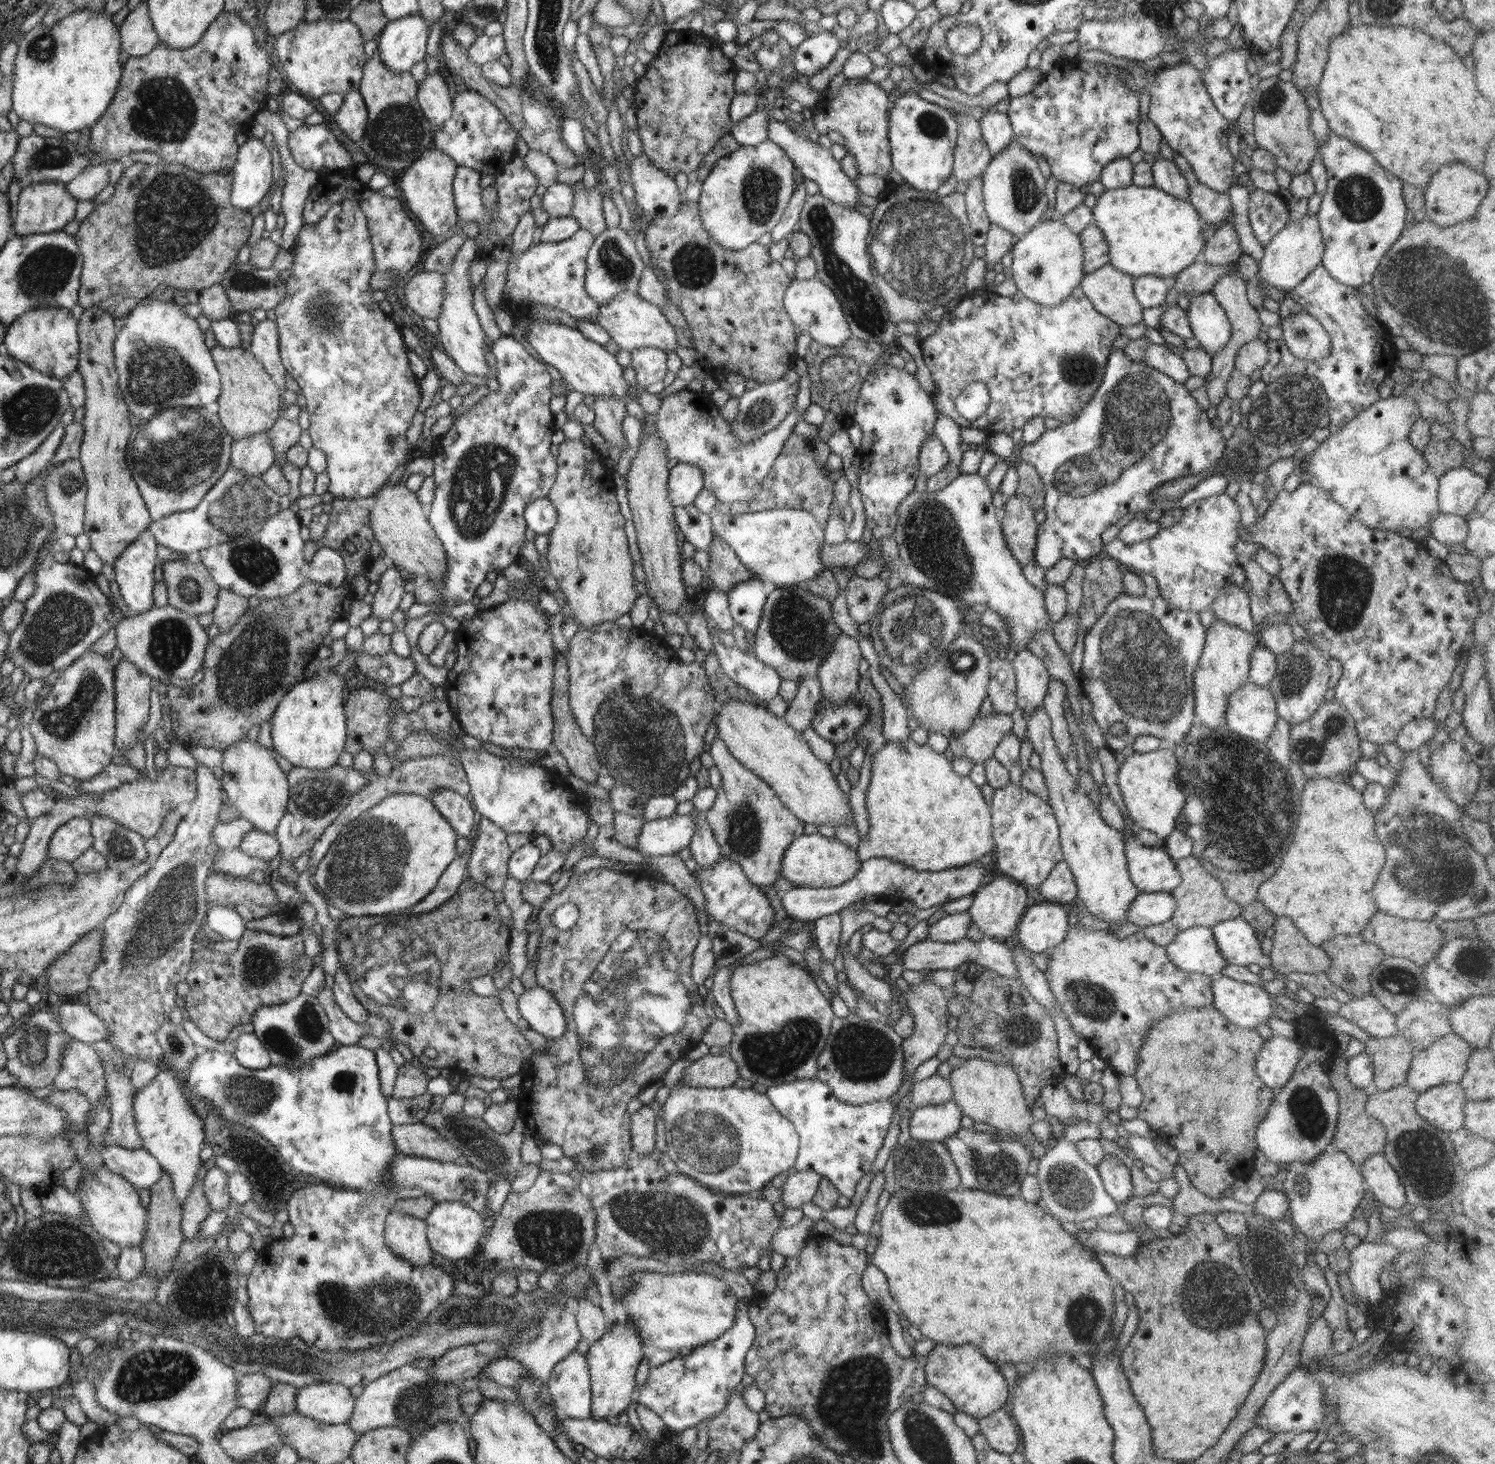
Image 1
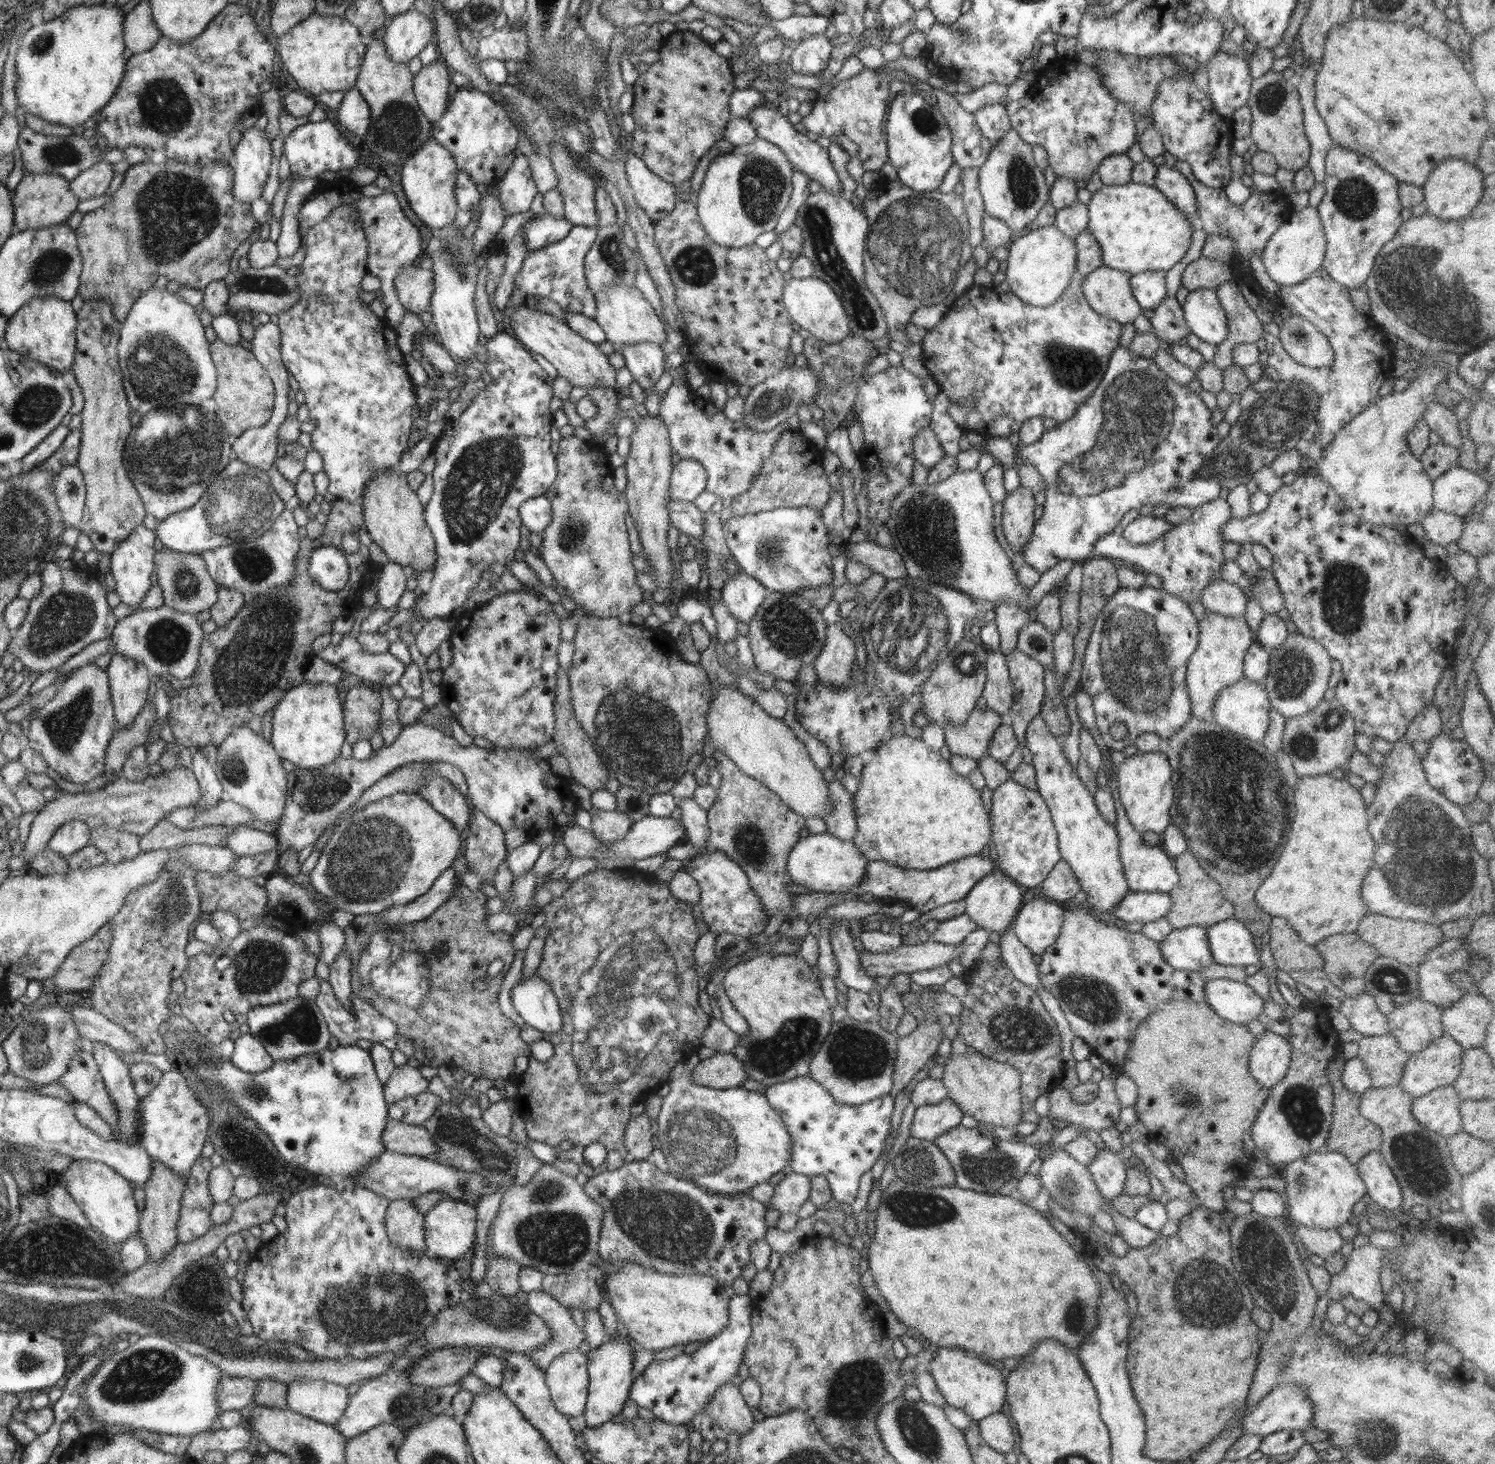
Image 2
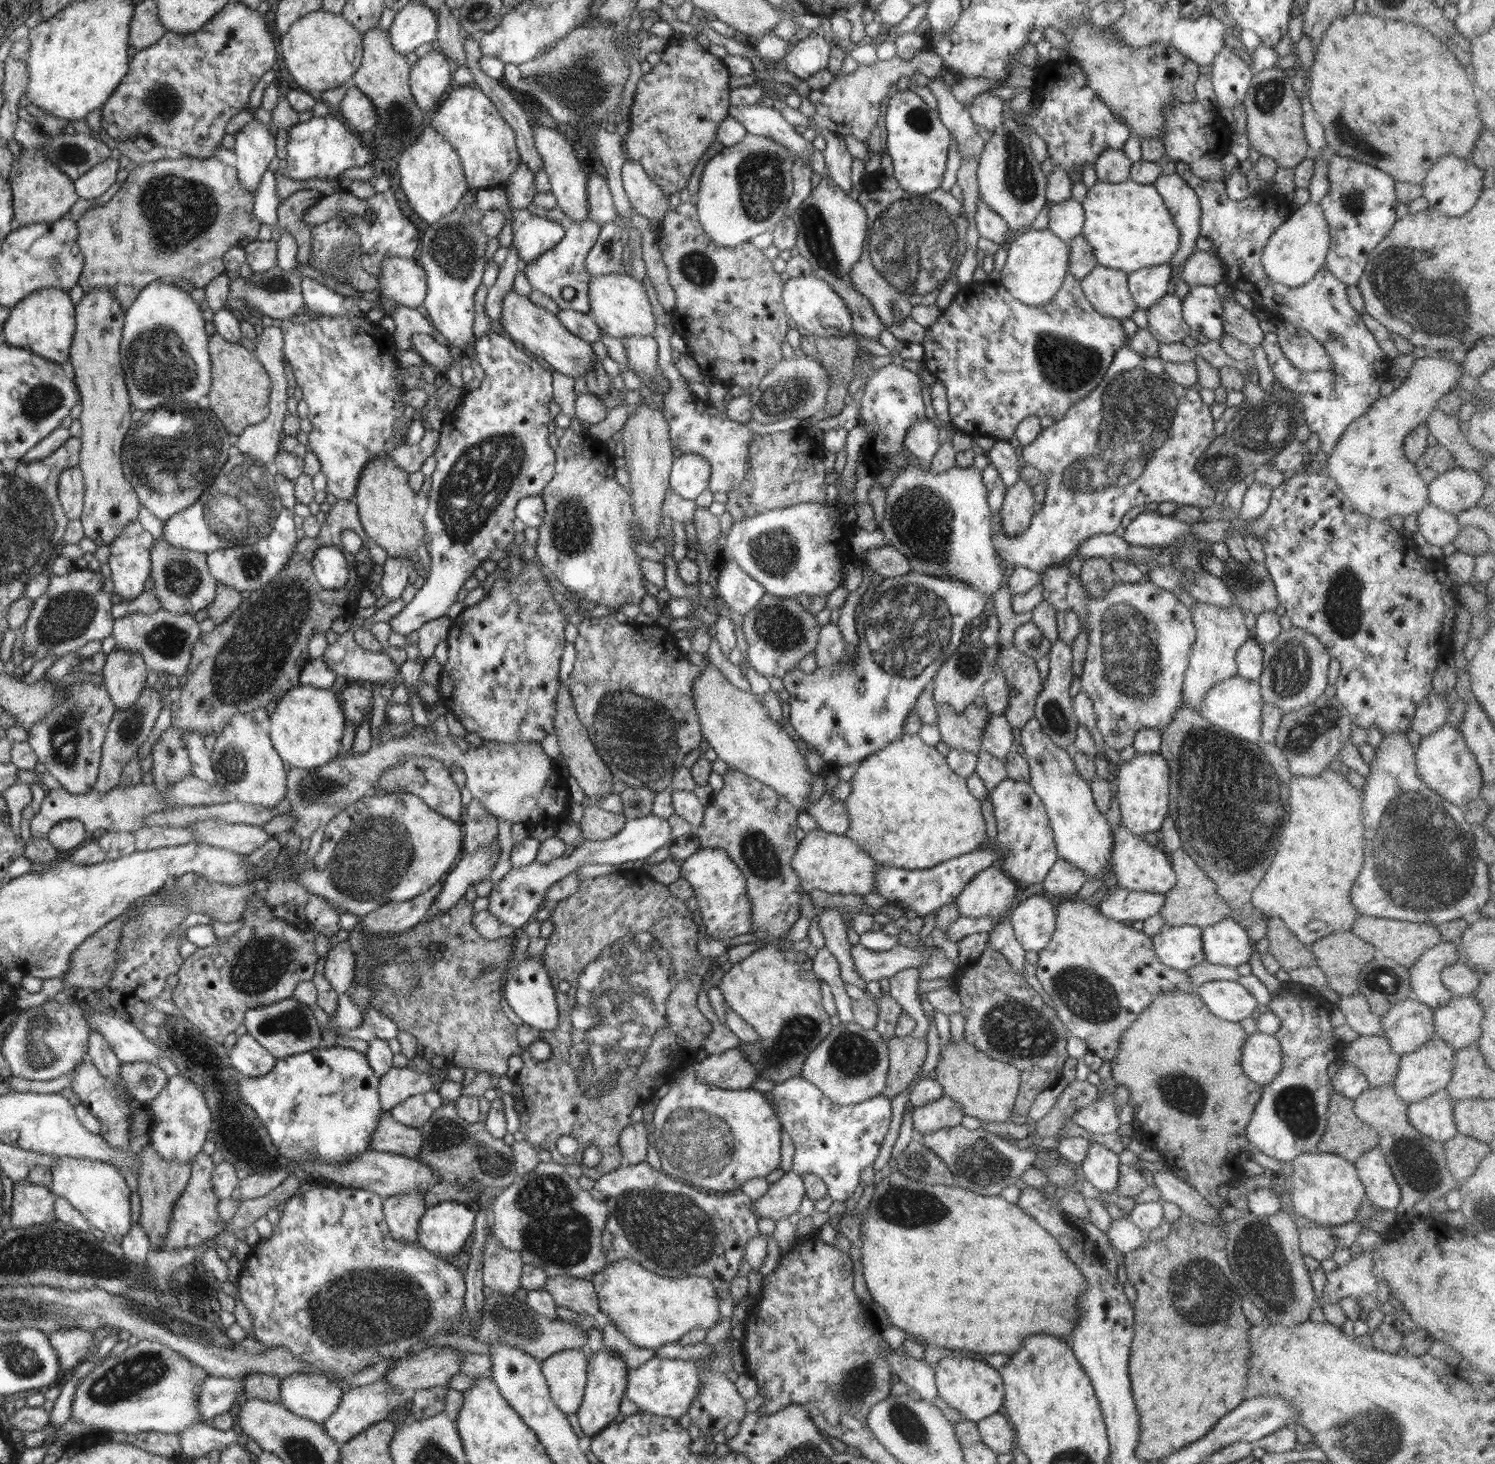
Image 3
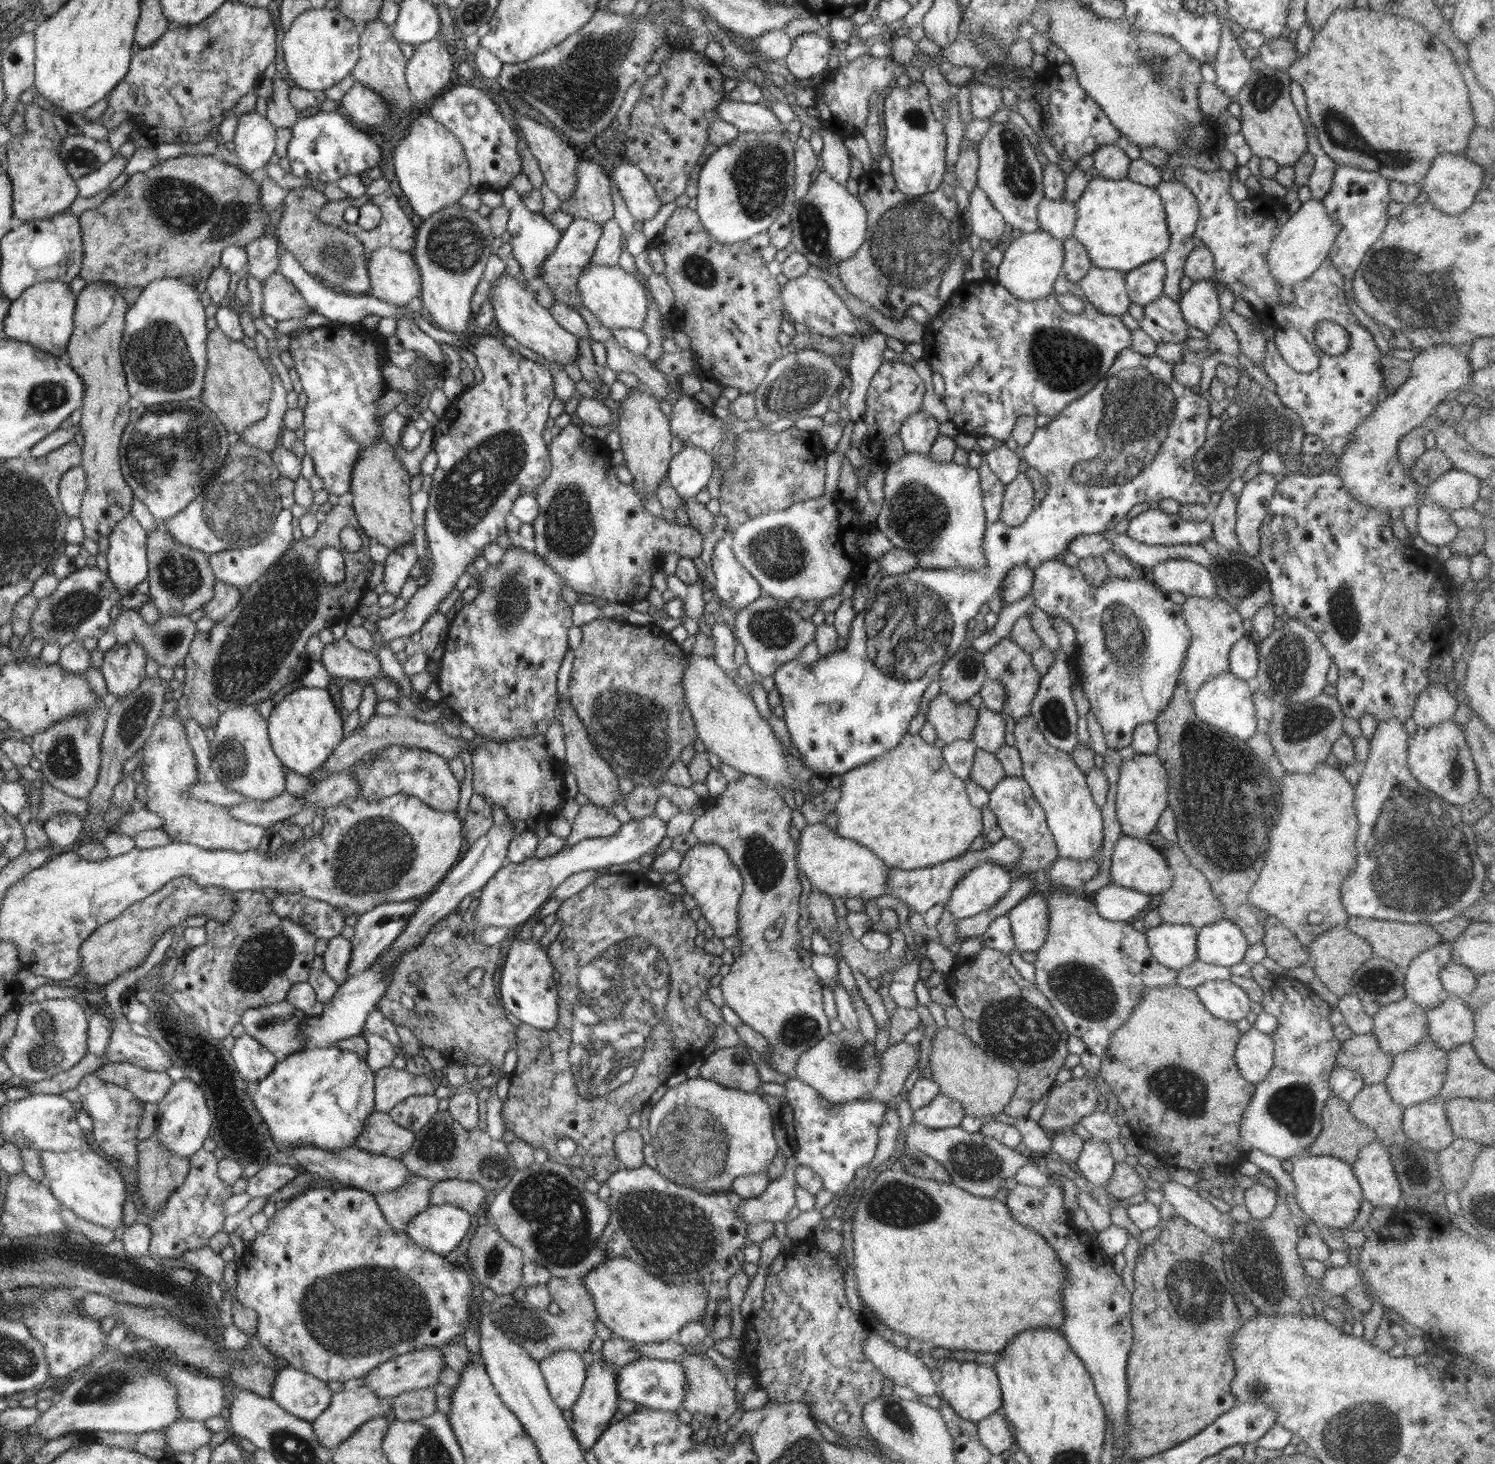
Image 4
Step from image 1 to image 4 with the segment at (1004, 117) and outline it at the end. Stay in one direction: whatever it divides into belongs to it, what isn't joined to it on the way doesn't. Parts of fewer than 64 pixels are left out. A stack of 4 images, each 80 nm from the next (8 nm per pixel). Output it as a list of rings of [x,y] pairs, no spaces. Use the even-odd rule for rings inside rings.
[[[970,82],[971,114],[980,120],[990,119],[1003,106],[1001,89],[992,85]]]

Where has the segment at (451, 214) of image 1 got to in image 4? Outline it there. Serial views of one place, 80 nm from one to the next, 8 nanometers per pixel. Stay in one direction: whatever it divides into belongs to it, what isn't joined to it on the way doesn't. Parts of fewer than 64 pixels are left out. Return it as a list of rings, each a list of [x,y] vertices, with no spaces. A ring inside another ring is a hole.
[[[429,114],[418,115],[409,126],[406,134],[398,140],[394,148],[394,170],[404,196],[408,198],[414,212],[422,219],[458,203],[464,194],[472,191],[469,162],[460,141],[435,118]]]

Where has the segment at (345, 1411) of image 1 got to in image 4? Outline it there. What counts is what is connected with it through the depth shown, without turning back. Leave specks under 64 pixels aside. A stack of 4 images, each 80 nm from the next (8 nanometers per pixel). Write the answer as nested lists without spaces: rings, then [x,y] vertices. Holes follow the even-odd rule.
[[[294,1367],[277,1371],[271,1398],[286,1412],[313,1421],[328,1408],[334,1393],[324,1381]]]

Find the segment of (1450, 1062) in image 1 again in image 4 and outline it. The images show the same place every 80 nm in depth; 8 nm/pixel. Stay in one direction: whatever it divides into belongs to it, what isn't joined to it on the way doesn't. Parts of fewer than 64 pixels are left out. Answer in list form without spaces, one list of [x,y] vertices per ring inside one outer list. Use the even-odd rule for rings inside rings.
[[[1432,1042],[1413,1044],[1408,1050],[1393,1055],[1393,1065],[1384,1079],[1392,1100],[1404,1109],[1408,1106],[1426,1102],[1440,1094],[1447,1069],[1447,1051],[1436,1047]]]

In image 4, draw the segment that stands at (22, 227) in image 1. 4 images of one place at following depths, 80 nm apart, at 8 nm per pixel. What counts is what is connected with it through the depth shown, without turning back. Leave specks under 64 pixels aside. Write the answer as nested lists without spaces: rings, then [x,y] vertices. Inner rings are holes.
[[[36,103],[25,104],[24,132],[13,136],[6,144],[6,174],[13,192],[13,215],[20,220],[46,219],[70,208],[79,195],[76,181],[69,175],[59,155],[61,142],[67,137],[69,119],[50,112]]]

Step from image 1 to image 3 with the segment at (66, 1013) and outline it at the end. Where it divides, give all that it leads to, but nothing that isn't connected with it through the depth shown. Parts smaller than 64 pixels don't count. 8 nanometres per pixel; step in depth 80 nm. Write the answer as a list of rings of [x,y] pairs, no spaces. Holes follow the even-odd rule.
[[[83,1011],[90,1031],[103,1034],[106,1043],[117,1054],[120,1062],[154,1062],[162,1056],[156,1045],[148,1040],[131,1022],[118,1015],[104,1012],[86,1013]]]

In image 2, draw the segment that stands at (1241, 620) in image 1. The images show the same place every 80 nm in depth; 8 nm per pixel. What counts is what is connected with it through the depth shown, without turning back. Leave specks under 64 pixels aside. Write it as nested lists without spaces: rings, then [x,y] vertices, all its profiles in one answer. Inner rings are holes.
[[[1218,579],[1204,587],[1199,600],[1207,608],[1222,616],[1244,619],[1247,595],[1237,584]]]

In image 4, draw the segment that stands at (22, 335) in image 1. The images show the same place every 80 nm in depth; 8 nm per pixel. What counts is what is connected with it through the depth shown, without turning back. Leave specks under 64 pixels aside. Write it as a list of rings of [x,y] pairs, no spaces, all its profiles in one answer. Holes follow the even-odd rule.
[[[40,282],[24,290],[24,294],[11,302],[3,322],[2,336],[14,342],[30,344],[44,353],[60,358],[68,347],[74,330],[76,297],[64,282]]]

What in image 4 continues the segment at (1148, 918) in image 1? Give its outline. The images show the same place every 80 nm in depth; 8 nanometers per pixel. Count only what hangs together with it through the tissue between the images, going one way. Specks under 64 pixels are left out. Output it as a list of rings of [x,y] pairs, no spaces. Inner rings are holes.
[[[1110,882],[1100,888],[1091,900],[1102,918],[1131,922],[1151,904],[1150,897],[1152,896]]]

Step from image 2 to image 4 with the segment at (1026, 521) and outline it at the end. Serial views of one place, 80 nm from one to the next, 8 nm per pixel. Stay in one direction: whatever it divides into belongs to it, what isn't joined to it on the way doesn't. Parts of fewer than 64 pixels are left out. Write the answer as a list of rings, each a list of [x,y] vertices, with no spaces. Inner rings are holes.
[[[1025,472],[1005,485],[1003,505],[999,520],[1006,526],[1019,527],[1033,511],[1034,489],[1031,480]]]

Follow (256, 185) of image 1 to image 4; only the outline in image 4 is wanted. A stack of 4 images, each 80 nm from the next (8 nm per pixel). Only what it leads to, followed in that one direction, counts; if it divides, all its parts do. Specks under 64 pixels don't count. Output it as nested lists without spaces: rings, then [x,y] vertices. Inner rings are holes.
[[[256,110],[243,114],[237,120],[232,141],[235,144],[238,168],[249,177],[258,178],[275,153],[274,126]]]

